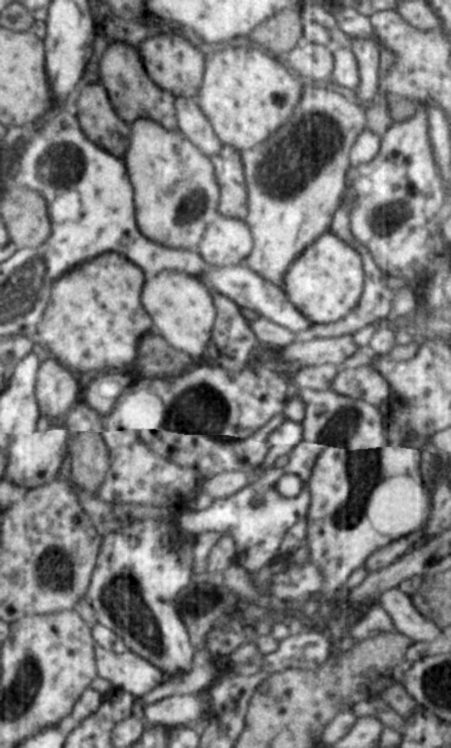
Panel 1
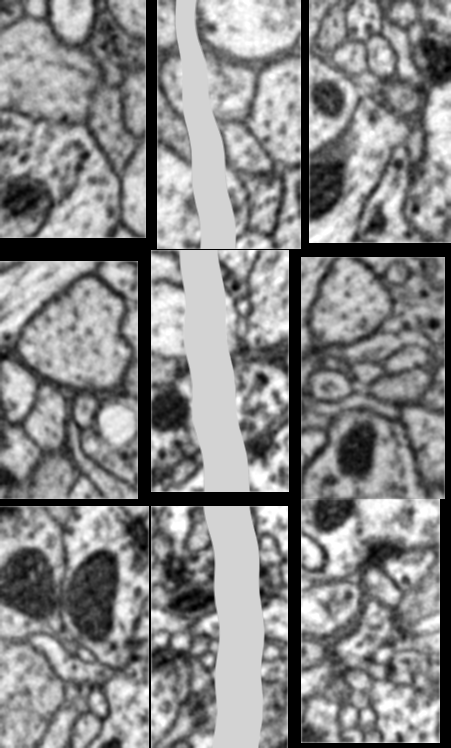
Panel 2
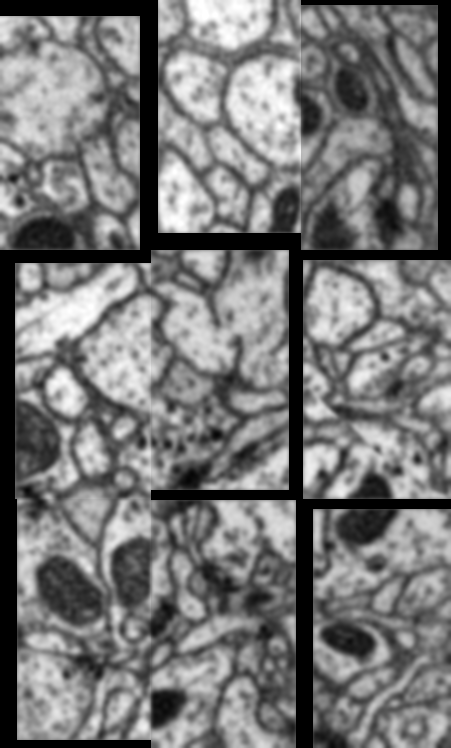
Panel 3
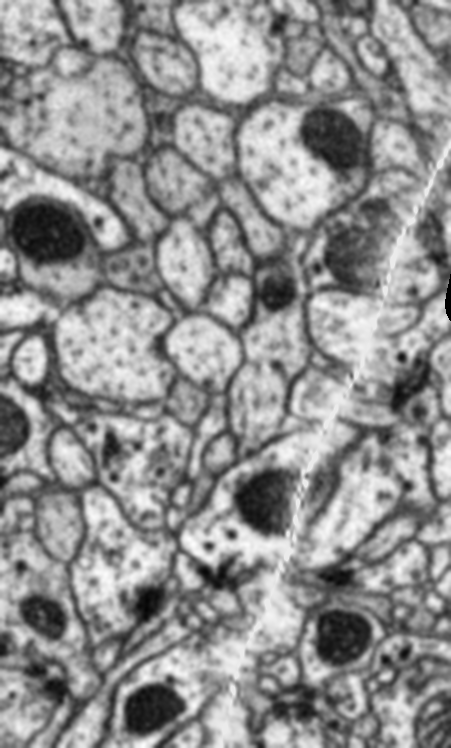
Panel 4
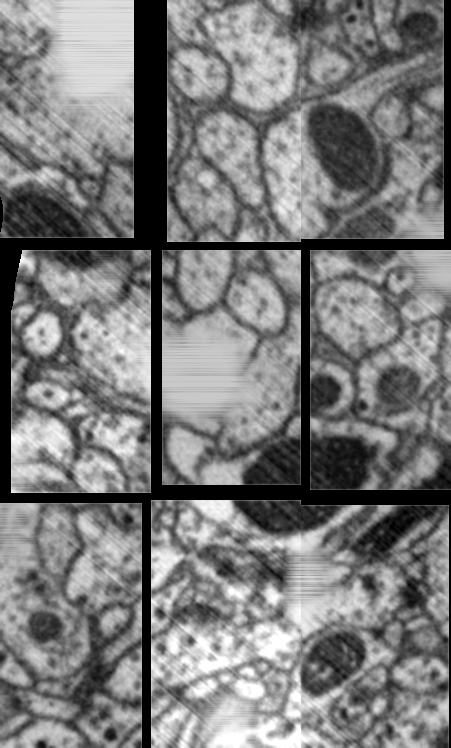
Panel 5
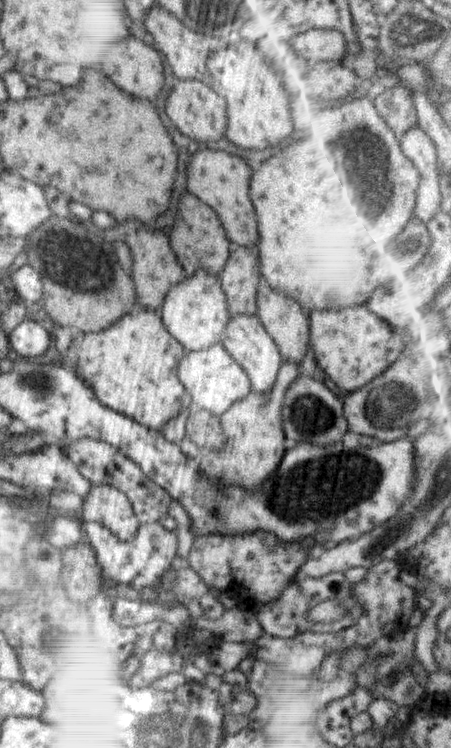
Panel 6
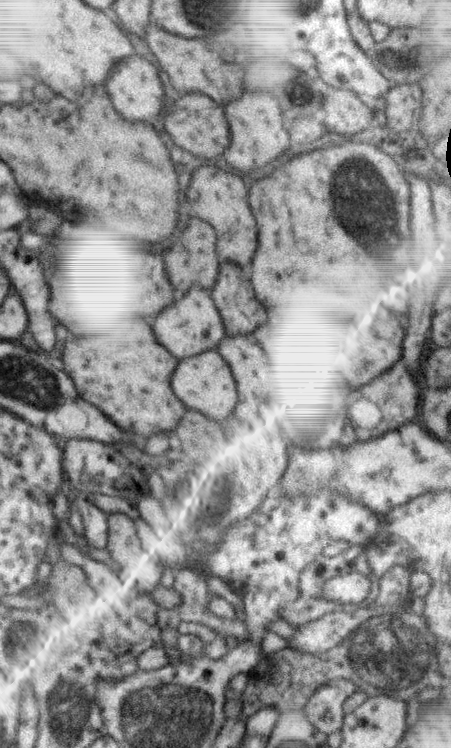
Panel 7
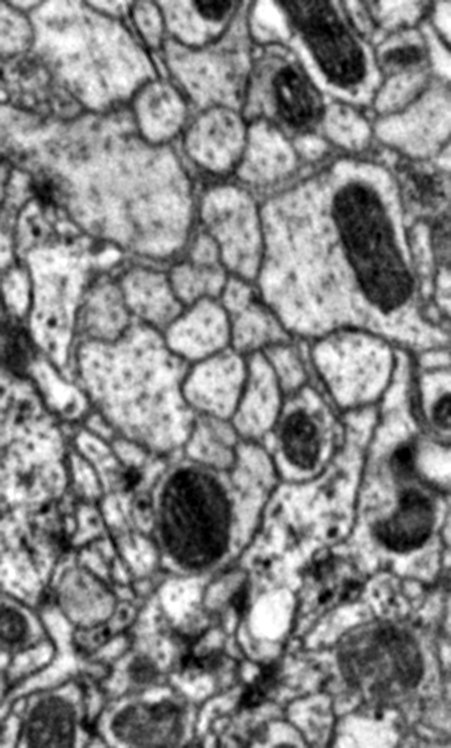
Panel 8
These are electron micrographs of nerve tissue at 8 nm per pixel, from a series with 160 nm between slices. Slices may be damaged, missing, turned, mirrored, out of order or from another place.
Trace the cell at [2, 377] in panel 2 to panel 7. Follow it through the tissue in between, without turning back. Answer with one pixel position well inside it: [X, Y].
[8, 322]

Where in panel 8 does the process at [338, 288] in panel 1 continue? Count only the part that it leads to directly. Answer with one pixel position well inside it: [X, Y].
[355, 365]

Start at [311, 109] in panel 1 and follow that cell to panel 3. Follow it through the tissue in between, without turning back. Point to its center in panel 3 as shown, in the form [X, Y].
[250, 304]

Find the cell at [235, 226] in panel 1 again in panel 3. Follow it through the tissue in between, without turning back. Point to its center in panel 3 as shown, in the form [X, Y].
[205, 254]

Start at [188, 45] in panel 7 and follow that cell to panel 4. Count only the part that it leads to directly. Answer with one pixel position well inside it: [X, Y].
[152, 1]

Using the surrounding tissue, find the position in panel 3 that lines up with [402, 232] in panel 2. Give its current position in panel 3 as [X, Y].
[357, 235]

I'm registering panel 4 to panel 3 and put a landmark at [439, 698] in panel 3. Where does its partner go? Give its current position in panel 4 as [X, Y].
[418, 673]

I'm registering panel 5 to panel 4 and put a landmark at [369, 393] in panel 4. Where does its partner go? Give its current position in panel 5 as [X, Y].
[378, 391]

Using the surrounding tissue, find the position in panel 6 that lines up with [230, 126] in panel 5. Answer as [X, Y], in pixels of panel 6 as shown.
[218, 144]

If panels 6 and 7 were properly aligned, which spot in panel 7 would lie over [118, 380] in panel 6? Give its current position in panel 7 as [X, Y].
[107, 376]

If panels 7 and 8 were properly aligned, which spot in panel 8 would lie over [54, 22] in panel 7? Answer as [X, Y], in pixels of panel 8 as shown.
[61, 16]

